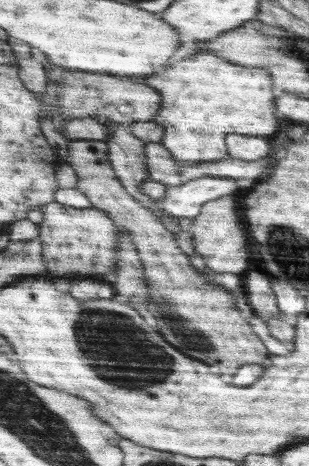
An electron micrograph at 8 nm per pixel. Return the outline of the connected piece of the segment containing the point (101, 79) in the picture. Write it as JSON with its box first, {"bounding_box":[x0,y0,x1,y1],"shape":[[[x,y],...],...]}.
{"bounding_box":[44,66,161,127],"shape":[[[46,66],[46,76],[48,76],[48,90],[44,92],[44,108],[48,108],[48,116],[50,106],[62,106],[62,114],[66,118],[84,118],[84,116],[106,116],[112,118],[112,122],[127,127],[130,123],[136,121],[150,121],[150,118],[158,112],[161,103],[161,94],[157,90],[146,86],[146,83],[140,80],[128,80],[128,78],[120,78],[116,75],[106,76],[106,74],[94,74],[94,72],[66,70],[66,68],[58,68],[58,66]]]}

